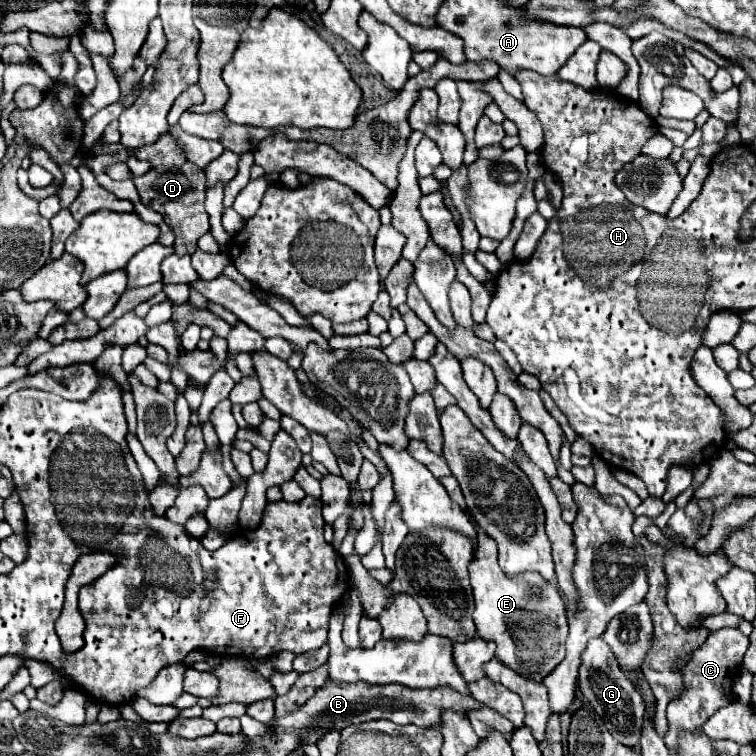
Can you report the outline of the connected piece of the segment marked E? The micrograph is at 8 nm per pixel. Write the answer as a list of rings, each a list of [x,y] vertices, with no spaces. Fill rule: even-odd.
[[[477,526],[477,546],[473,550],[473,562],[469,564],[469,578],[475,596],[477,634],[483,640],[497,644],[497,658],[525,678],[543,680],[565,656],[567,618],[565,602],[557,588],[545,582],[537,572],[527,572],[525,580],[509,578],[497,564],[497,544],[491,536]]]

